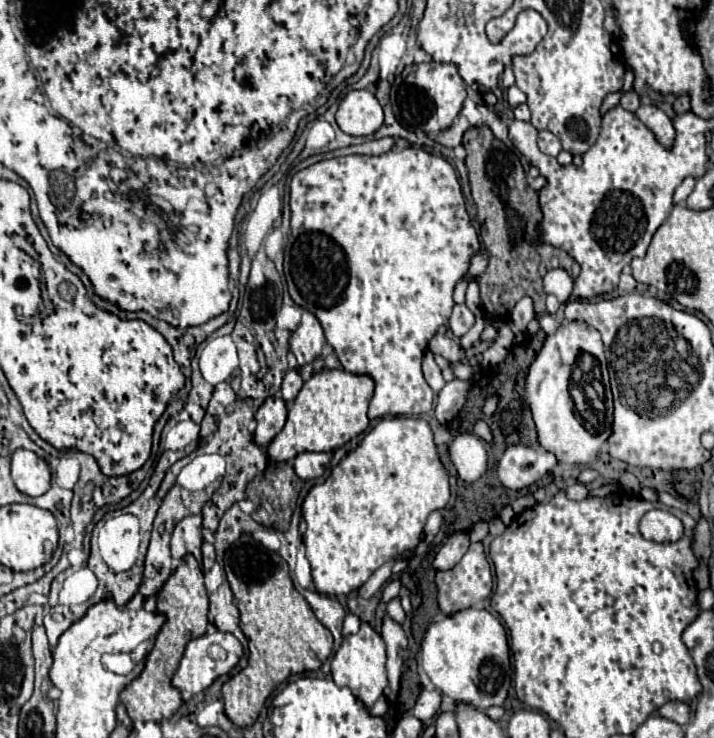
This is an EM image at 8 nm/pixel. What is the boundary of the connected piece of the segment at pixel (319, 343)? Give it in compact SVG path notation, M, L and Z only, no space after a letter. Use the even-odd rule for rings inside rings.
M304 310L300 326L292 332L292 338L290 338L290 350L294 352L298 366L314 362L320 356L324 342L326 338L324 338L320 322L316 320L312 312Z

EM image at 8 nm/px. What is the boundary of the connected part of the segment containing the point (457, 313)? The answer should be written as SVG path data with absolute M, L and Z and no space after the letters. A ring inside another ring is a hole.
M456 304L450 316L450 330L456 338L464 336L474 326L474 314L468 310L466 304Z

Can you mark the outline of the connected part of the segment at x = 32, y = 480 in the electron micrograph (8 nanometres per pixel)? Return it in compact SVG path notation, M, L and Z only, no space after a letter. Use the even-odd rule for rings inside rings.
M16 450L12 456L12 480L22 494L42 496L50 488L50 466L30 450Z

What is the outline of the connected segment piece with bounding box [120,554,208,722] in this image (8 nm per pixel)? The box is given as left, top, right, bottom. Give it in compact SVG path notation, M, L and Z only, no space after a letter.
M186 556L176 572L166 580L162 590L158 592L158 612L166 614L166 624L162 626L156 644L152 652L146 656L146 666L142 674L132 680L126 690L120 692L120 700L128 710L128 716L132 720L142 720L142 722L160 722L164 718L170 718L182 704L180 690L172 686L172 676L178 670L180 658L184 654L184 648L190 640L200 638L206 632L208 626L208 592L204 586L204 574L196 562L194 556Z

